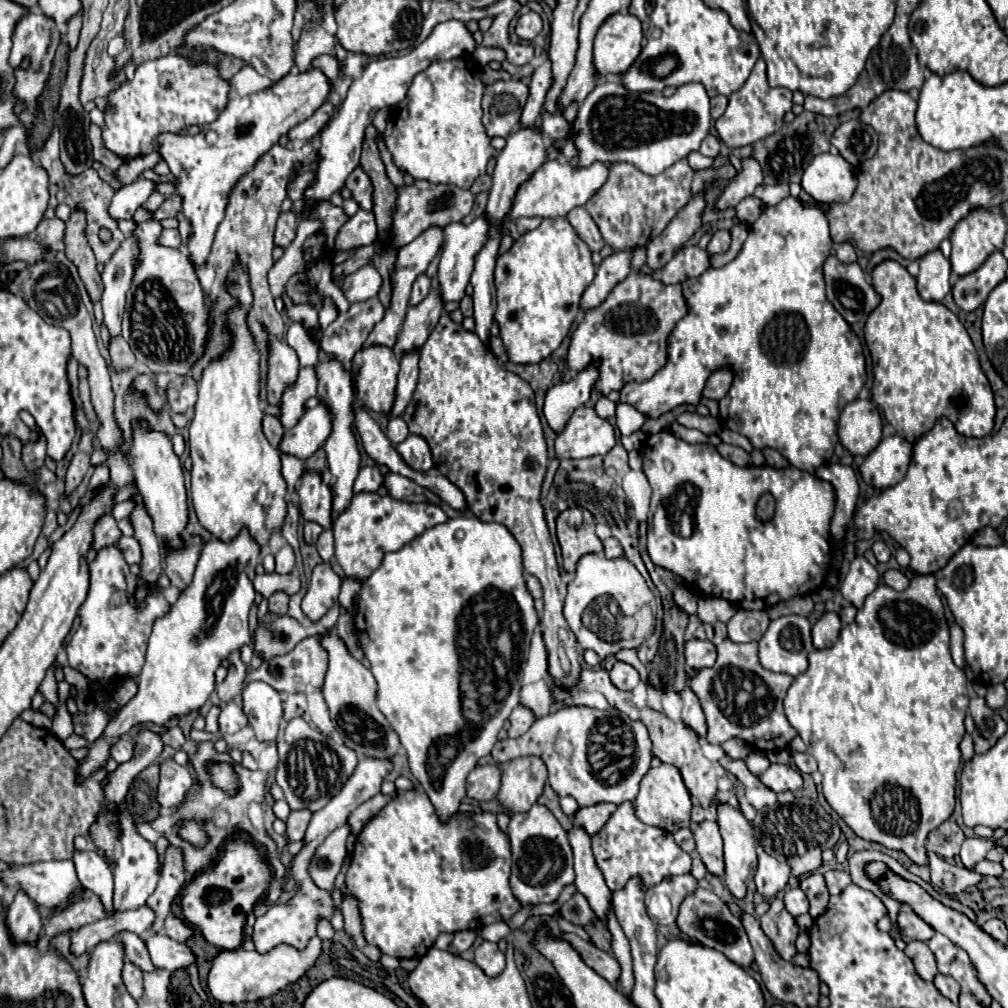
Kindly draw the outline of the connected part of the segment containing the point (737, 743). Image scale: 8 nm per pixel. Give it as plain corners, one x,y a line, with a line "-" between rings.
728,739
722,743
722,749
732,759
746,759
748,757
748,745
742,739

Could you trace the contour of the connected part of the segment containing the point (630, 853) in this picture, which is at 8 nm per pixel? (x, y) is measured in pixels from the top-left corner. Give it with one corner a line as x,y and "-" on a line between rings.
630,801
618,805
618,809
612,813
612,819
602,827
598,835
592,837
592,851
610,891
620,891
632,877
638,877
642,891
648,891
664,877
690,873
692,867
692,857
674,841
674,835
660,827
642,823
636,817
634,805

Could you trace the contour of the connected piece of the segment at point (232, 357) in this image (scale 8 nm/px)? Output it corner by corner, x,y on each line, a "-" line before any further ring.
236,259
226,275
226,289
236,301
228,309
226,333
230,337
228,349
214,357
208,367
204,367
198,381
198,401
196,413
190,423
190,457
192,457
192,503
198,515
198,521
218,539
234,539
242,527
248,527
250,535
266,545
274,531
280,531
280,525
286,517
286,481
280,475
280,453
274,449
262,433
262,409
260,409
260,353
254,341
252,331
248,329
248,313
252,309
252,289
248,267

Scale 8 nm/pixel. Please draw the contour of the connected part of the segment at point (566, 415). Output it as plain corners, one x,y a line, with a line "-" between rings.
600,359
592,361
588,367
578,371
572,381
554,385
546,393
544,417
556,433
562,431
566,421
570,419
570,415
590,399
590,393
592,393
596,381
600,379
598,367
600,367

